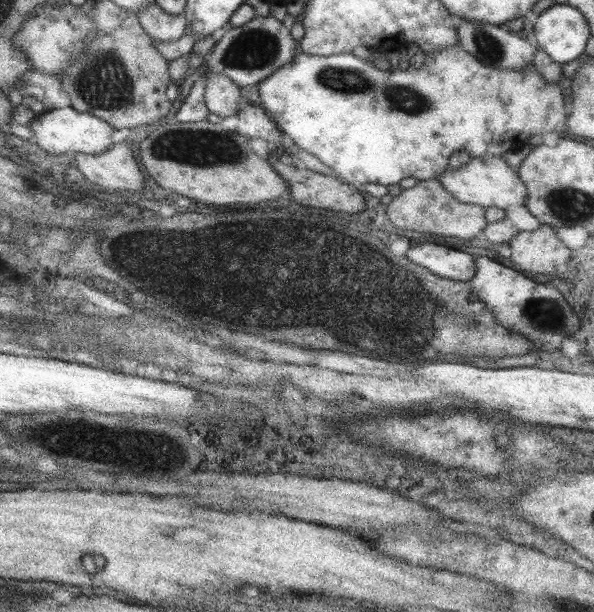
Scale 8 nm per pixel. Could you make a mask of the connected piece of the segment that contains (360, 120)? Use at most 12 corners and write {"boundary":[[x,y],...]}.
{"boundary":[[458,43],[420,68],[297,51],[254,87],[342,182],[532,145],[568,100]]}

